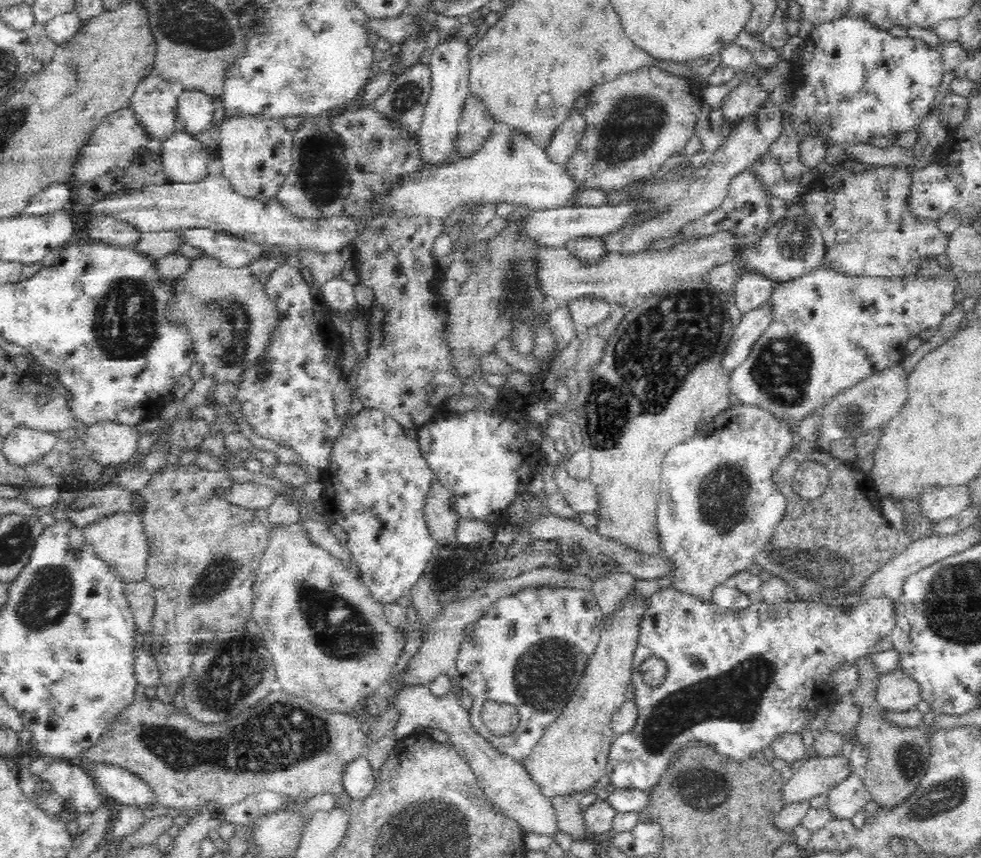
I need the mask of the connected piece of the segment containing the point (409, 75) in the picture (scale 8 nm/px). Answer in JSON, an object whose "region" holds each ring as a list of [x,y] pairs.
{"region":[[[420,63],[390,83],[387,91],[371,106],[406,128],[421,128],[430,95],[429,65]]]}

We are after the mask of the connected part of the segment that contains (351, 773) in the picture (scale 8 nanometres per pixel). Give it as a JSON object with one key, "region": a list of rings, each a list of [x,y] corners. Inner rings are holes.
{"region":[[[360,755],[344,771],[343,786],[352,799],[368,796],[376,784],[376,772],[364,755]]]}

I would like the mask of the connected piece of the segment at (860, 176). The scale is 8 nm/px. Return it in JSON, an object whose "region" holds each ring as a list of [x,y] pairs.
{"region":[[[840,164],[834,166],[836,172],[832,176],[825,176],[824,174],[816,177],[810,185],[807,186],[806,192],[802,196],[802,206],[806,210],[806,215],[809,215],[816,225],[821,229],[823,234],[823,240],[825,241],[825,256],[823,257],[822,267],[828,269],[834,269],[843,275],[848,276],[908,276],[908,274],[918,273],[918,263],[921,259],[936,258],[937,255],[945,253],[949,235],[940,231],[937,228],[937,224],[922,225],[919,223],[908,209],[908,197],[910,197],[910,186],[912,185],[911,176],[908,174],[907,169],[900,164],[878,164],[876,168],[870,168],[869,170],[862,170],[862,172],[856,174],[856,172],[850,172],[850,169],[846,169],[844,165]]]}

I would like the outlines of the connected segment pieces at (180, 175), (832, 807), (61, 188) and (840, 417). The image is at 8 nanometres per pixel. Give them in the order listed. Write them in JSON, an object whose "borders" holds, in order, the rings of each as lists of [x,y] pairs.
{"borders":[[[[174,131],[164,138],[162,171],[169,183],[201,182],[212,173],[206,145],[186,131]]],[[[854,774],[831,788],[825,797],[827,799],[826,807],[833,818],[840,820],[851,820],[871,801],[870,791],[863,779]]],[[[52,184],[30,200],[30,204],[22,213],[30,216],[46,216],[69,207],[72,190],[64,184]]],[[[898,364],[886,370],[874,372],[866,376],[864,380],[860,380],[858,384],[838,393],[823,408],[824,428],[822,438],[817,442],[816,448],[828,452],[829,444],[833,440],[840,440],[844,437],[855,440],[872,428],[888,424],[908,400],[908,379],[908,372],[901,364]]]]}

